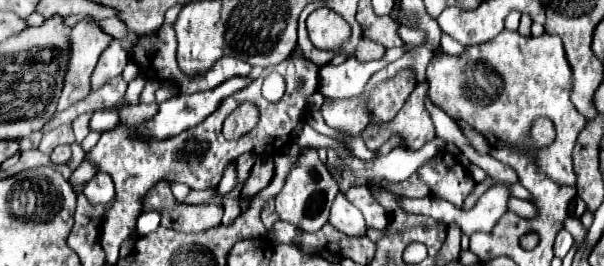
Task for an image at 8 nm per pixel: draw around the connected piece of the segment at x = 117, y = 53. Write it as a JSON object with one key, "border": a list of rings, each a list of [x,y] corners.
{"border":[[[114,40],[114,42],[102,52],[102,56],[100,56],[100,60],[98,60],[96,68],[94,68],[94,74],[92,74],[94,90],[98,90],[100,86],[104,86],[108,80],[120,76],[126,64],[128,64],[126,52],[122,50],[120,42]]]}

